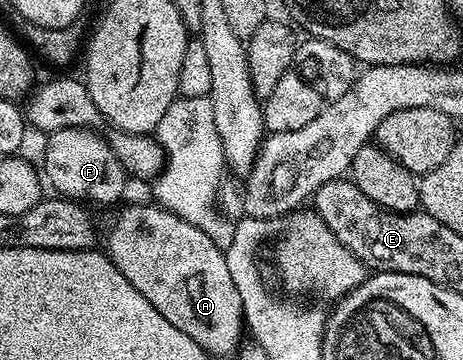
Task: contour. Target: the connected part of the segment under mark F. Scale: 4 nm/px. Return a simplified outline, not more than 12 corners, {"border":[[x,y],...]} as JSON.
{"border":[[98,130],[46,136],[48,184],[72,201],[115,203],[129,176]]}

